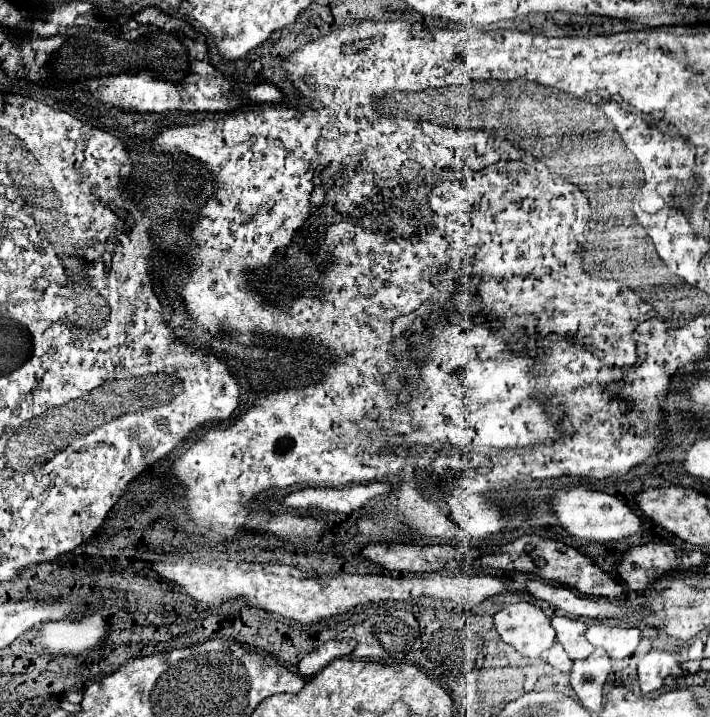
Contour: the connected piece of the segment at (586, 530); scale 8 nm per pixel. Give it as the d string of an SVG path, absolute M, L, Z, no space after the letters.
M573 487L573 489L563 489L557 491L557 495L551 501L551 507L561 521L561 525L567 529L567 533L585 539L585 541L595 541L595 543L617 543L623 539L629 539L637 533L643 531L643 521L641 517L625 505L625 501L599 493L599 491L589 491L585 487Z

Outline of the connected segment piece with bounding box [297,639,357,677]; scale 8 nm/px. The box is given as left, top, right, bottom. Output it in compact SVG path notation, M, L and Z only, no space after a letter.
M345 639L345 641L327 641L325 645L313 649L309 655L305 655L299 663L299 675L301 677L311 677L317 675L325 665L329 665L329 661L337 659L337 657L347 657L351 655L351 651L357 647L357 643L353 639Z

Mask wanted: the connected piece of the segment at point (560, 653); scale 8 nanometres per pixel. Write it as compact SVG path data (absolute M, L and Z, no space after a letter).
M555 643L555 645L547 651L547 663L549 663L551 667L563 671L563 673L569 673L569 671L571 671L571 665L573 665L573 661L569 659L569 655L563 651L561 643Z

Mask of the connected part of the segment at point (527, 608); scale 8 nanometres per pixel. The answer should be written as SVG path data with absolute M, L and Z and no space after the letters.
M525 601L505 605L493 619L501 639L515 647L523 657L543 657L543 653L555 643L551 619L537 605Z

